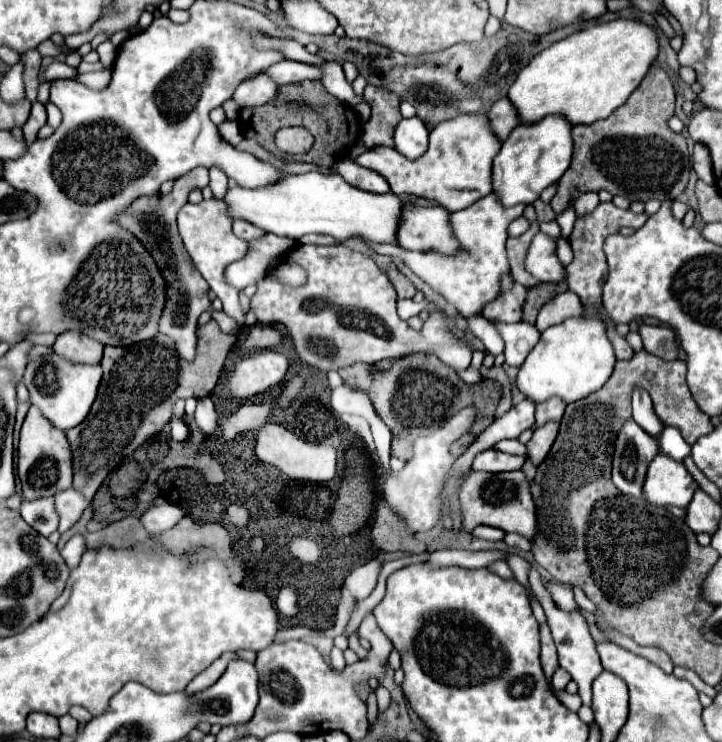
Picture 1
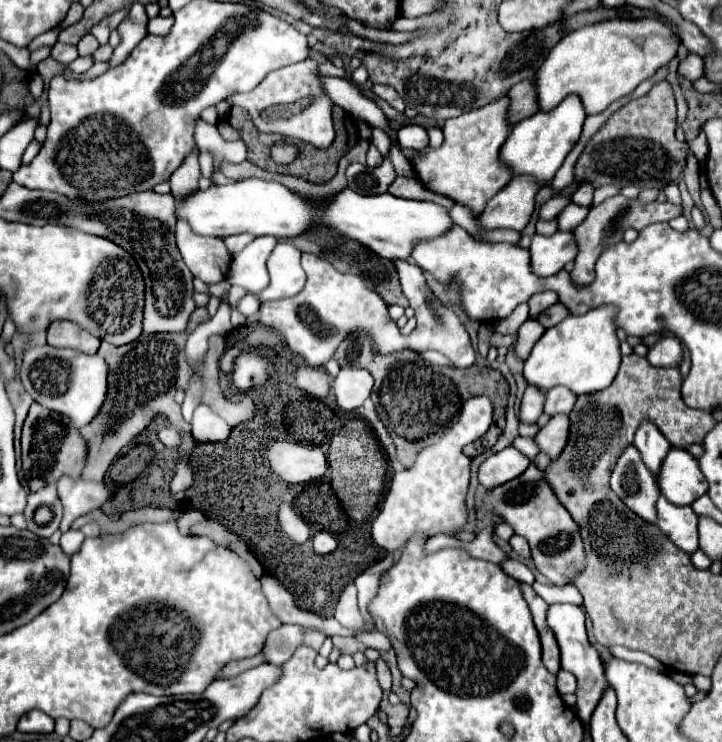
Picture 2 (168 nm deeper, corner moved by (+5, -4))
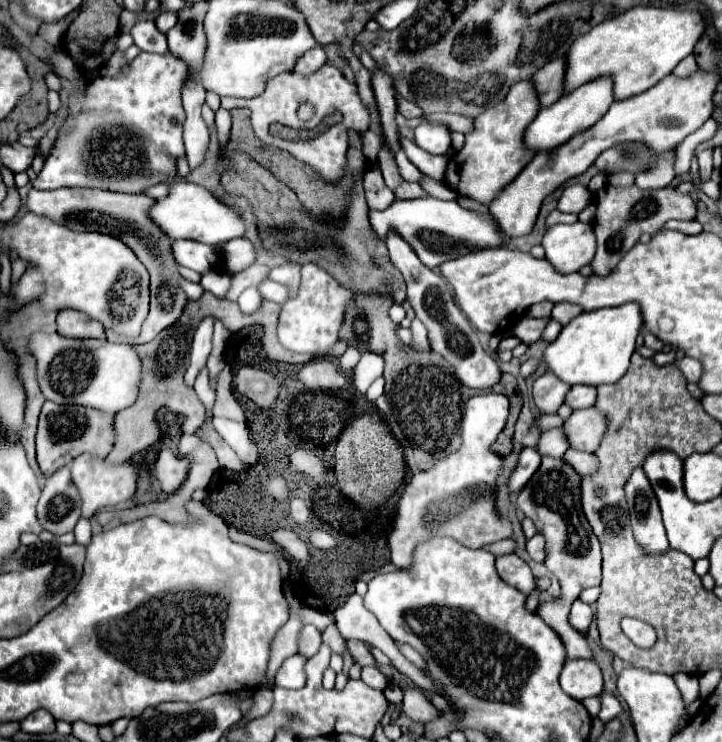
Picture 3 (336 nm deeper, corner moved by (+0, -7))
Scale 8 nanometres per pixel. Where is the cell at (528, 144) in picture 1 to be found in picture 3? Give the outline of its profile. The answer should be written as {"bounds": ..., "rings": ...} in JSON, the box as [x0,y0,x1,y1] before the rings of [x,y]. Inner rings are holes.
{"bounds":[523,77,613,153],"rings":[[[599,77],[597,81],[589,81],[587,85],[581,85],[567,97],[561,97],[551,107],[545,107],[537,113],[537,117],[531,121],[531,125],[525,131],[523,143],[533,153],[549,153],[561,145],[565,145],[569,139],[573,139],[577,133],[587,131],[593,127],[609,109],[613,103],[613,91],[611,91],[611,79]]]}

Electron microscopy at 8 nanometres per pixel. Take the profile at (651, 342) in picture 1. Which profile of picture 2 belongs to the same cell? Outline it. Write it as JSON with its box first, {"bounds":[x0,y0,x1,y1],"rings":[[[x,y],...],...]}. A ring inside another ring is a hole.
{"bounds":[646,336,682,368],"rings":[[[668,336],[650,348],[646,358],[652,366],[662,366],[662,368],[678,366],[682,362],[682,344],[676,338]]]}

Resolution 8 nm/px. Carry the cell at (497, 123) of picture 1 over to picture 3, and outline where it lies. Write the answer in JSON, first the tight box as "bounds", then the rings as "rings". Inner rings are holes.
{"bounds":[531,57,565,107],"rings":[[[557,57],[555,61],[547,63],[543,69],[539,69],[531,83],[537,91],[541,107],[553,105],[561,93],[563,93],[563,71],[565,71],[565,57]]]}

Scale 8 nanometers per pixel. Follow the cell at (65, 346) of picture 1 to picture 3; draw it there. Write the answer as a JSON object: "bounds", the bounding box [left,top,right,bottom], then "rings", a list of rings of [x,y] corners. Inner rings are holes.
{"bounds":[57,309,105,339],"rings":[[[65,309],[57,315],[57,333],[73,339],[105,339],[103,325],[79,311]]]}

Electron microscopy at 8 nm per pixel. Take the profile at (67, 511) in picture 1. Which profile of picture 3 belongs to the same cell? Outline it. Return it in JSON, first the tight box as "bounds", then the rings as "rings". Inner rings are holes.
{"bounds":[71,453,137,519],"rings":[[[85,453],[85,455],[79,455],[71,463],[71,479],[75,481],[75,487],[79,489],[81,517],[91,519],[99,509],[113,507],[113,505],[123,503],[133,497],[135,481],[137,481],[137,467],[131,463],[121,463],[117,467],[109,467],[103,459],[97,459],[97,457]]]}

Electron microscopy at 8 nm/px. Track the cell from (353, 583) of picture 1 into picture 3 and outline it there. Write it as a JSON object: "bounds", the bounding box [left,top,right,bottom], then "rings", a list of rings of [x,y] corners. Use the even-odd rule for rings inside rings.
{"bounds":[335,593,439,693],"rings":[[[353,593],[347,603],[343,607],[339,607],[335,611],[335,621],[337,621],[337,627],[339,627],[339,633],[345,637],[345,639],[361,639],[365,643],[371,643],[373,647],[381,649],[389,661],[393,663],[393,667],[407,675],[415,685],[419,685],[421,689],[431,689],[435,693],[439,693],[439,689],[433,685],[433,681],[429,679],[429,675],[415,667],[413,663],[409,663],[397,649],[395,641],[389,637],[387,631],[381,629],[379,621],[373,617],[373,613],[369,613],[363,605],[363,597]]]}

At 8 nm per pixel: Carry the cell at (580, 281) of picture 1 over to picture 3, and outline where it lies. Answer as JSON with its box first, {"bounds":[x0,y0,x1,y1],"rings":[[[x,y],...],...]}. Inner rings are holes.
{"bounds":[591,185,695,275],"rings":[[[607,185],[597,193],[597,217],[595,217],[595,237],[597,253],[591,261],[595,275],[607,275],[621,257],[639,241],[641,233],[657,233],[669,219],[695,219],[695,203],[689,195],[679,195],[675,189],[649,189],[641,191],[635,185],[627,189]]]}

